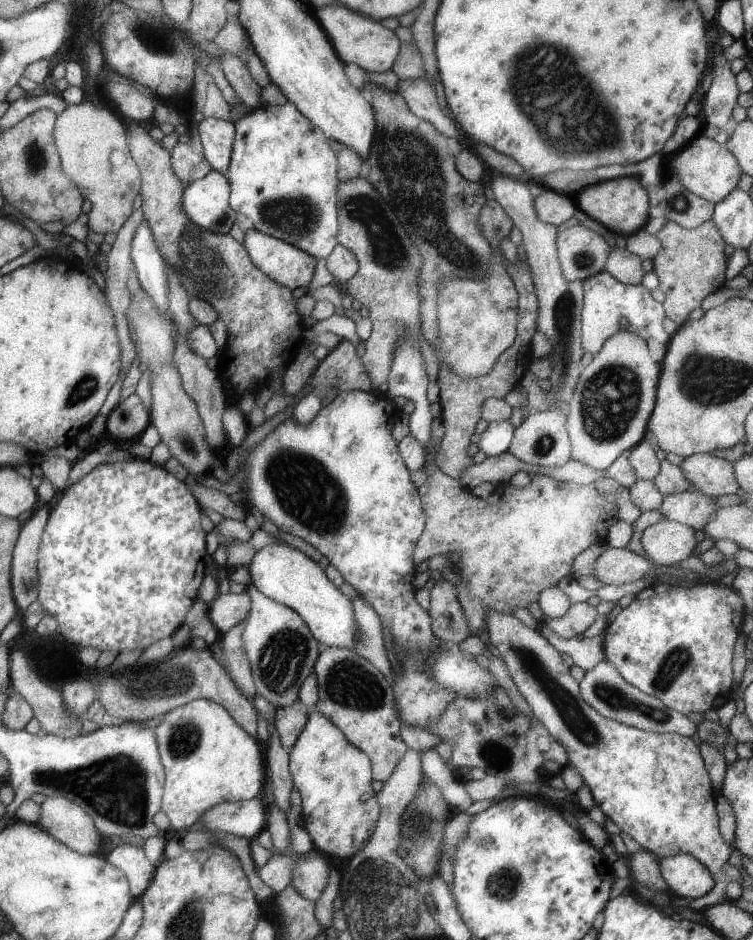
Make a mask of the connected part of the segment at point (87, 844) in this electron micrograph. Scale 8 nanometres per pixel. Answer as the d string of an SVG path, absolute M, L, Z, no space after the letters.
M47 797L42 806L41 824L59 841L85 855L104 854L105 836L85 807L64 797Z

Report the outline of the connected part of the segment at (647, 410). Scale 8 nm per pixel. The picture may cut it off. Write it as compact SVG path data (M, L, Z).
M620 331L608 338L594 355L592 362L583 367L573 400L566 411L569 437L574 439L574 460L603 471L622 453L631 450L644 439L646 422L649 422L648 418L657 406L656 386L660 384L658 378L661 378L660 364L652 360L646 339L632 331Z

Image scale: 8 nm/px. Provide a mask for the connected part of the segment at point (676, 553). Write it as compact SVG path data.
M665 518L644 530L641 544L645 558L662 566L676 565L694 552L694 536L693 527Z

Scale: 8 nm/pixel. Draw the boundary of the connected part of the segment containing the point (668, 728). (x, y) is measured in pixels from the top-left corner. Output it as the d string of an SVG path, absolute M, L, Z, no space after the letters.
M606 658L594 668L585 671L580 687L583 698L590 706L606 718L626 726L653 733L685 734L686 737L691 737L696 732L696 725L686 715L668 708L659 698L632 686Z

